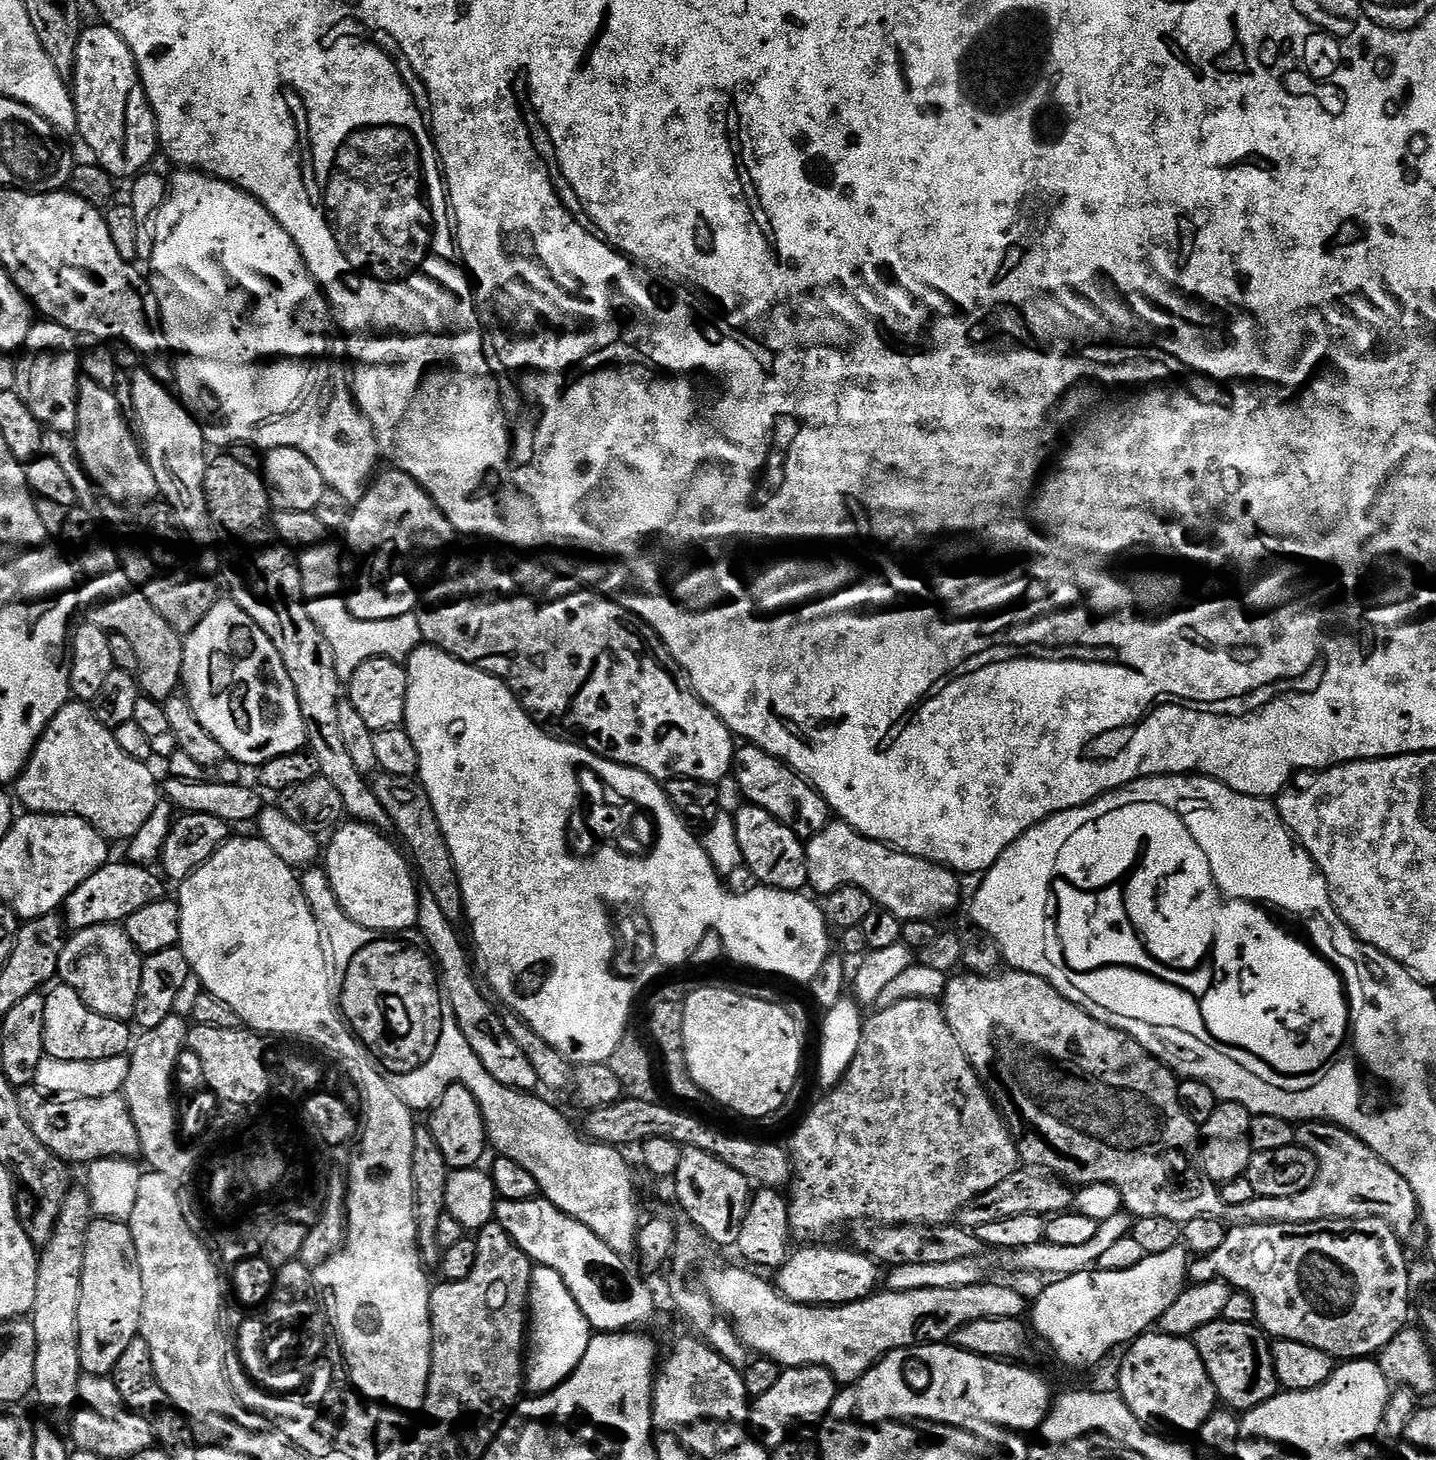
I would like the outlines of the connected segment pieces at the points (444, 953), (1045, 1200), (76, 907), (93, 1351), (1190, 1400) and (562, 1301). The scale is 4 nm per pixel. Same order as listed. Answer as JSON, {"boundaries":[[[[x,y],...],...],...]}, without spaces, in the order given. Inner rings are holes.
{"boundaries":[[[[421,887],[418,891],[416,928],[428,944],[428,951],[436,960],[444,997],[448,999],[454,1010],[458,1030],[462,1030],[466,1042],[470,1042],[470,1050],[474,1050],[474,1058],[478,1058],[478,1062],[486,1066],[486,1074],[490,1074],[490,1078],[494,1078],[497,1082],[502,1082],[502,1086],[519,1092],[535,1093],[541,1085],[533,1063],[526,1058],[525,1051],[514,1042],[513,1038],[510,1038],[509,1031],[503,1025],[504,1016],[496,1013],[497,1005],[491,999],[488,1001],[484,997],[485,989],[482,984],[480,989],[480,984],[472,973],[474,962],[466,944],[464,949],[464,944],[456,933],[457,925],[450,918],[446,918],[446,914],[442,914],[434,894],[430,894],[430,890],[426,887]]],[[[1017,1170],[1010,1174],[998,1186],[986,1190],[986,1194],[976,1196],[967,1204],[962,1206],[958,1217],[960,1227],[975,1230],[978,1226],[986,1226],[986,1222],[1001,1220],[1003,1216],[1014,1214],[1038,1214],[1048,1218],[1053,1214],[1067,1212],[1073,1207],[1074,1192],[1065,1181],[1055,1174],[1045,1174],[1040,1170]]],[[[131,862],[123,863],[105,864],[103,868],[90,874],[90,878],[86,878],[86,882],[82,882],[82,886],[78,886],[74,894],[70,894],[70,898],[66,898],[62,919],[72,932],[81,932],[99,924],[120,924],[127,916],[134,914],[134,910],[142,910],[142,906],[150,906],[150,902],[165,899],[165,881],[156,880],[151,867]]],[[[93,1219],[86,1234],[86,1258],[82,1262],[82,1290],[78,1298],[78,1338],[80,1367],[87,1375],[111,1377],[126,1346],[140,1334],[140,1315],[144,1305],[142,1274],[136,1261],[136,1247],[131,1227],[118,1220]]],[[[1152,1330],[1143,1336],[1137,1336],[1127,1345],[1124,1354],[1124,1361],[1120,1364],[1118,1394],[1126,1402],[1126,1406],[1130,1406],[1134,1418],[1138,1418],[1149,1429],[1173,1428],[1176,1432],[1196,1434],[1206,1422],[1206,1418],[1210,1418],[1210,1414],[1217,1411],[1218,1397],[1214,1390],[1214,1382],[1210,1382],[1210,1374],[1206,1374],[1206,1366],[1191,1339],[1165,1336],[1159,1330]]],[[[539,1266],[533,1267],[530,1278],[530,1290],[528,1291],[528,1315],[530,1317],[530,1339],[526,1344],[526,1367],[524,1379],[529,1393],[543,1394],[553,1392],[562,1382],[566,1382],[572,1377],[572,1372],[580,1365],[582,1358],[586,1354],[586,1346],[590,1346],[594,1329],[588,1325],[586,1314],[574,1302],[574,1294],[562,1282],[562,1274],[558,1270],[550,1270]]]]}

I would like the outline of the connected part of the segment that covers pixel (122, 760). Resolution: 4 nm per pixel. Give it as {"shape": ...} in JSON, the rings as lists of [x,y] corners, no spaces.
{"shape":[[[70,702],[54,714],[54,718],[40,735],[40,740],[28,759],[28,765],[15,781],[14,796],[25,804],[27,811],[41,816],[77,816],[90,826],[94,826],[108,837],[109,841],[127,842],[131,840],[142,826],[146,826],[146,818],[154,814],[156,807],[162,802],[162,788],[156,784],[156,776],[148,769],[149,765],[142,760],[130,758],[118,747],[115,731],[92,717],[92,709],[84,702]]]}

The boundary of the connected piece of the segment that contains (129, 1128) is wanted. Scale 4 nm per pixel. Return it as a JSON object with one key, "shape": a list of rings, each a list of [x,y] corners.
{"shape":[[[35,1087],[19,1089],[20,1105],[24,1111],[26,1122],[30,1122],[30,1130],[38,1137],[38,1142],[46,1146],[59,1160],[69,1165],[87,1166],[94,1160],[105,1158],[136,1158],[141,1155],[138,1132],[135,1130],[134,1118],[131,1117],[130,1106],[123,1095],[117,1094],[106,1098],[45,1098]]]}

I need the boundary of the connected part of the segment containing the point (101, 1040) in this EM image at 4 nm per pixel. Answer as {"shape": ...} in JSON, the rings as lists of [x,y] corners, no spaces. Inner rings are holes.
{"shape":[[[60,982],[49,987],[44,1001],[46,1002],[44,1054],[47,1059],[62,1062],[98,1062],[102,1058],[123,1056],[133,1047],[134,1032],[125,1021],[115,1020],[90,1010],[90,1006],[82,1002],[80,995],[69,984]]]}

